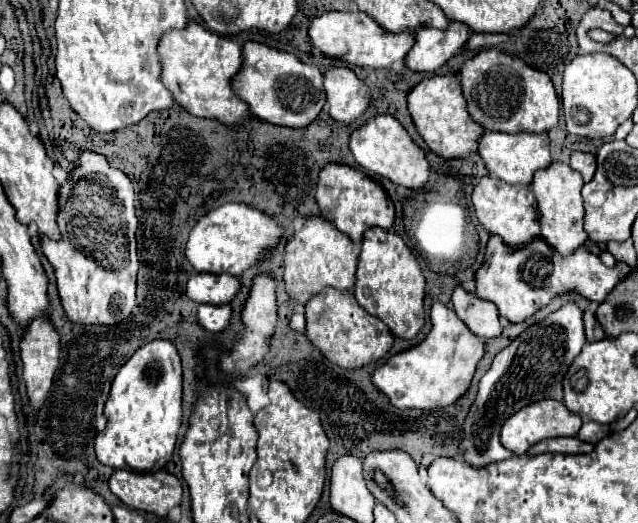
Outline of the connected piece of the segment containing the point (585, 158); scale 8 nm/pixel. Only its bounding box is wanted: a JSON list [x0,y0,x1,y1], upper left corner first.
[571,152,597,182]

